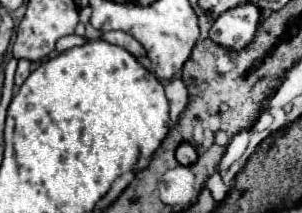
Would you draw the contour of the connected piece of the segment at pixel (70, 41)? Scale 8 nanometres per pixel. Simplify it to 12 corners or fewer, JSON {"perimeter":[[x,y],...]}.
{"perimeter":[[65,35],[57,41],[57,51],[85,45],[81,35]]}

